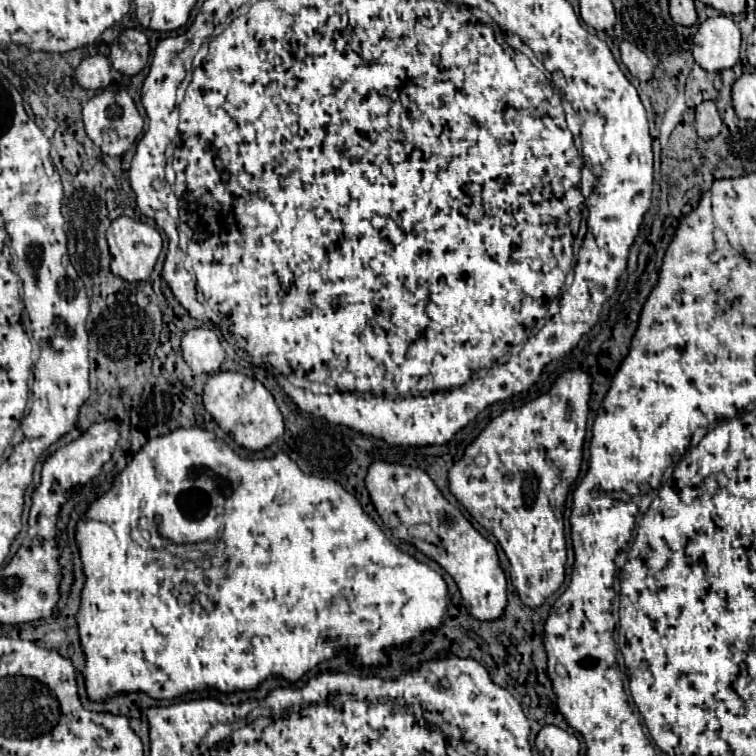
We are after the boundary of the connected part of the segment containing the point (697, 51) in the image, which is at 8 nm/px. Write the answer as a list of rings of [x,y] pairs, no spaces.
[[[714,16],[700,24],[692,48],[694,60],[708,72],[732,68],[740,56],[740,30],[730,16]]]

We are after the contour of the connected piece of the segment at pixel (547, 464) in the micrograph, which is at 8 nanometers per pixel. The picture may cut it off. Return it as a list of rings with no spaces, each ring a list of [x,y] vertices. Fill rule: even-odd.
[[[568,370],[560,374],[546,394],[524,404],[522,408],[506,410],[494,418],[464,450],[462,460],[448,470],[450,492],[468,510],[468,514],[500,542],[512,566],[512,584],[520,600],[530,608],[540,606],[564,582],[566,540],[564,522],[558,520],[558,514],[564,512],[568,490],[580,472],[592,382],[594,376],[588,370]]]

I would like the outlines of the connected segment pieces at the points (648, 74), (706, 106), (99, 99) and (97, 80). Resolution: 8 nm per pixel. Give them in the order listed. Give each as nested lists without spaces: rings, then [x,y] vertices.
[[[622,40],[620,42],[620,56],[622,56],[622,62],[630,70],[632,76],[636,76],[638,80],[652,78],[652,62],[636,44]]]
[[[710,100],[698,104],[694,124],[696,124],[696,132],[700,138],[704,138],[704,140],[714,138],[722,130],[722,120],[720,120],[720,114],[716,110],[716,104]]]
[[[102,90],[94,98],[90,98],[84,108],[82,108],[82,118],[84,118],[84,128],[88,138],[100,146],[100,150],[108,156],[120,156],[124,154],[130,144],[142,134],[144,128],[144,118],[136,110],[134,100],[128,96],[126,90]]]
[[[88,56],[76,68],[76,80],[86,90],[100,90],[106,88],[112,80],[110,76],[110,62],[106,56]]]

